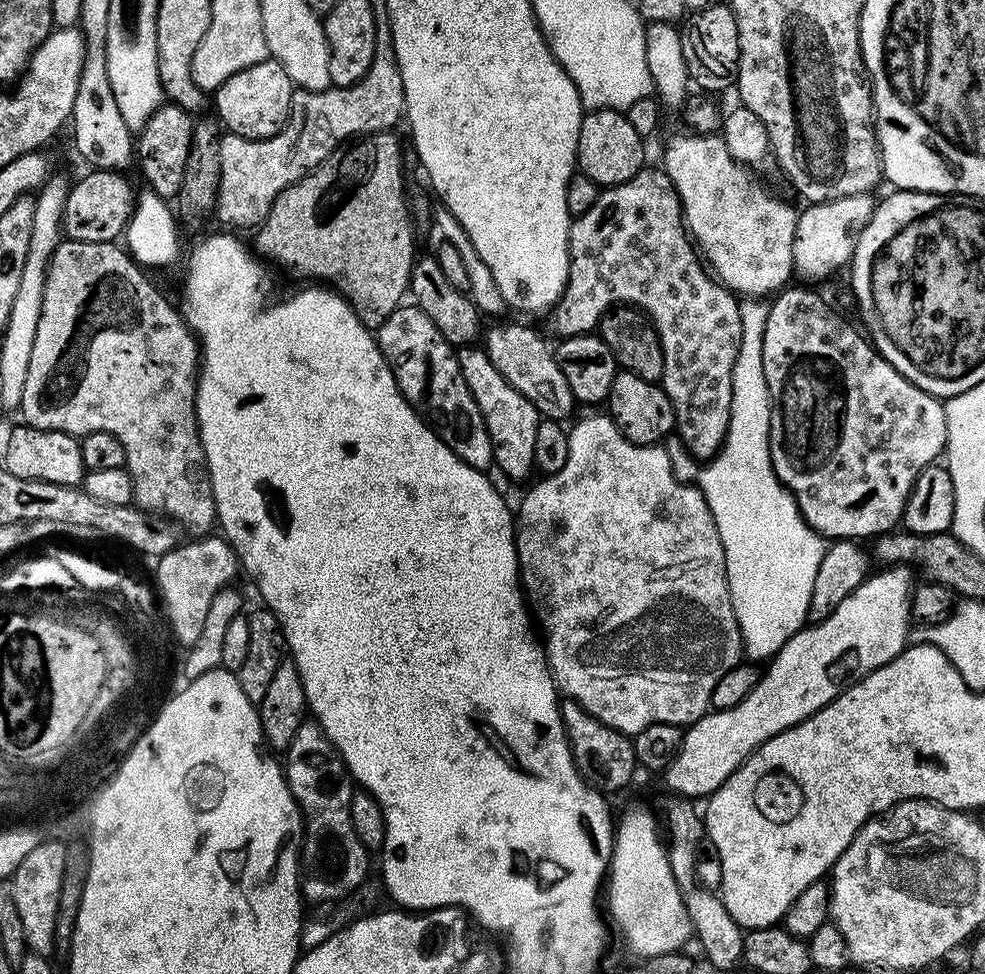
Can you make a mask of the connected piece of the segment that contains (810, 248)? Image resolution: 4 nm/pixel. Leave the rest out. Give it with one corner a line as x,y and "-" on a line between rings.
867,192
854,194
846,198
837,200
827,200
824,204
808,204
805,212
801,211
796,217
796,233
794,234
794,250
792,251
792,267
797,277
801,276
801,281
824,280
831,272
836,272
840,267
847,265
852,259
856,240
860,232
866,226
866,222
872,216
874,207
873,197

